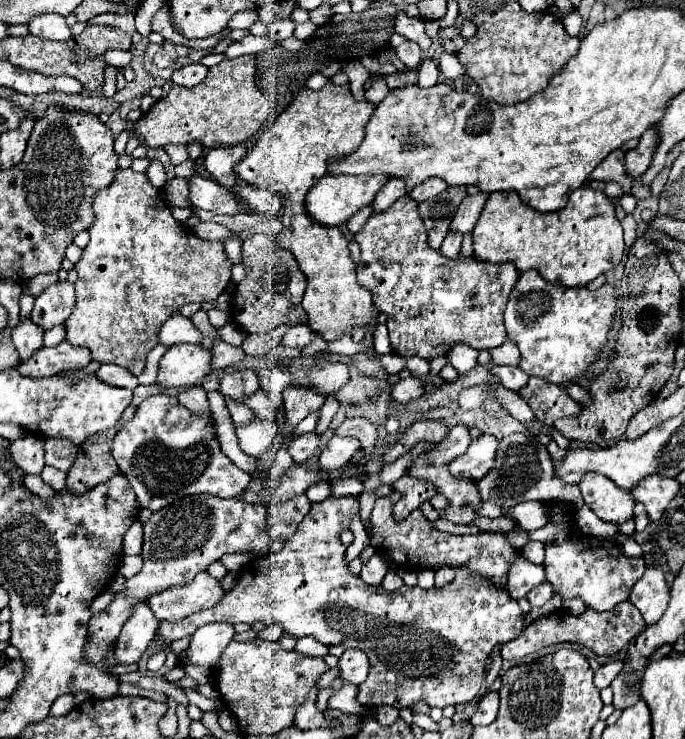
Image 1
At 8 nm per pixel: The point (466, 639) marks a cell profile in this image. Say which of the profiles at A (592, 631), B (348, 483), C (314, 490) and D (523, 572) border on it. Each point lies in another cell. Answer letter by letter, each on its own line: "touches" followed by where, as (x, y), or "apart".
A: touches (515, 637)
B: touches (344, 497)
C: touches (321, 500)
D: touches (509, 595)

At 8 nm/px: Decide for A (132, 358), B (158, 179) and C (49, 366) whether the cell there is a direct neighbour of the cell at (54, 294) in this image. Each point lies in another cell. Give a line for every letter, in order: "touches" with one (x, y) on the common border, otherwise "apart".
A: touches (73, 305)
B: apart
C: apart

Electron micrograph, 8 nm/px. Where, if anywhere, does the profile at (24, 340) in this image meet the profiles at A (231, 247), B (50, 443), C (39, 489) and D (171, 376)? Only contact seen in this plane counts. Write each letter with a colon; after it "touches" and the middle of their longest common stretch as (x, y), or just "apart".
A: apart
B: apart
C: apart
D: apart

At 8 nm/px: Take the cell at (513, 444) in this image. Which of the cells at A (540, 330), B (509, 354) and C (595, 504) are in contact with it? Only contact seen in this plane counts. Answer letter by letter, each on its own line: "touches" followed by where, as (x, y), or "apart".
A: apart
B: apart
C: touches (581, 494)

